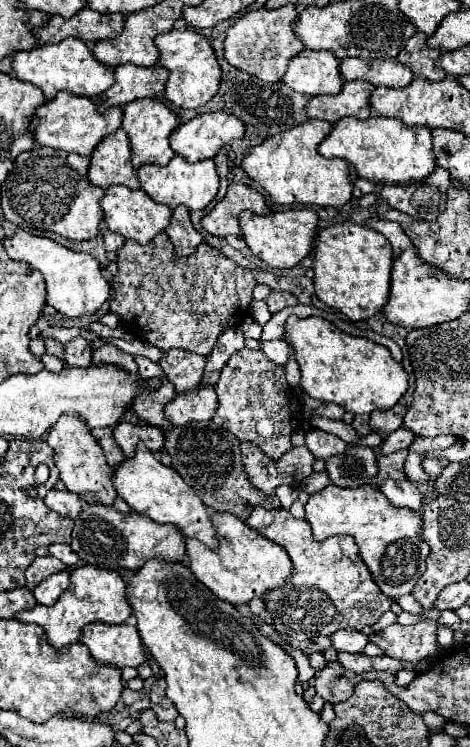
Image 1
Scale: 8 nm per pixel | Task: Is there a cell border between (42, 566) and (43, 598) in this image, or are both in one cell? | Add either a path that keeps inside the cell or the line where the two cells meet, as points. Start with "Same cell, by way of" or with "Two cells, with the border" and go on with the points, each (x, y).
Two cells, with the border (33, 592), (39, 583), (47, 580), (53, 573), (67, 569)

